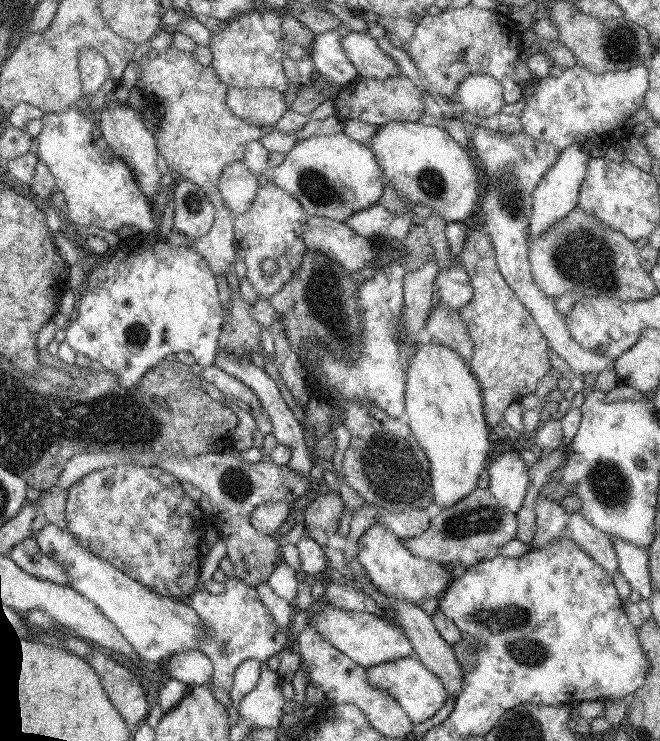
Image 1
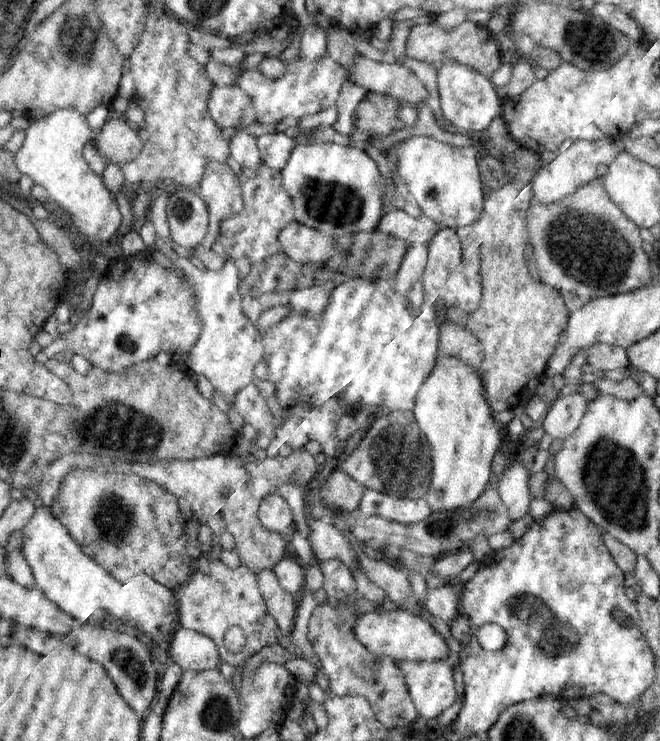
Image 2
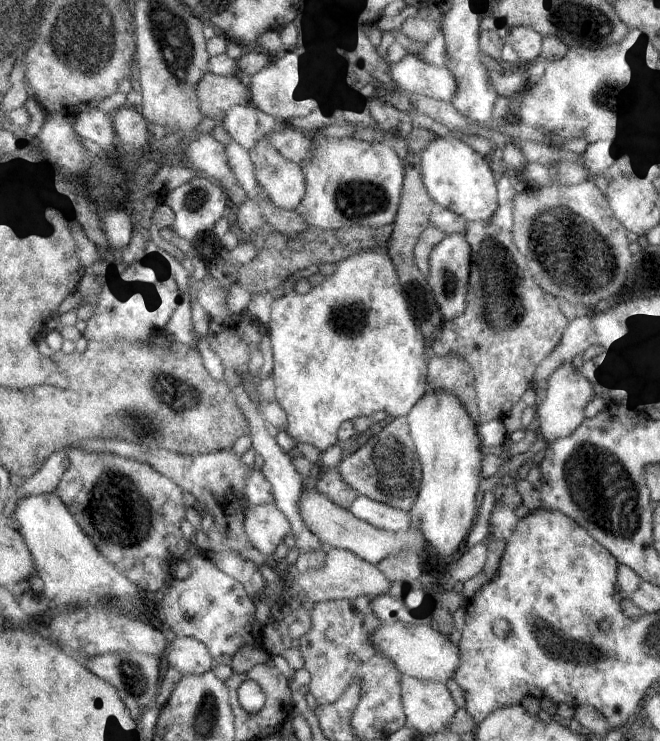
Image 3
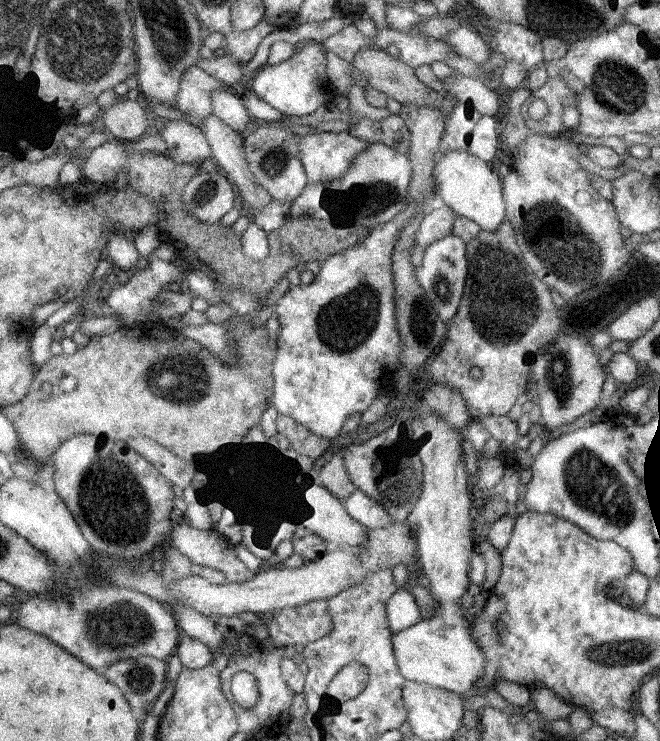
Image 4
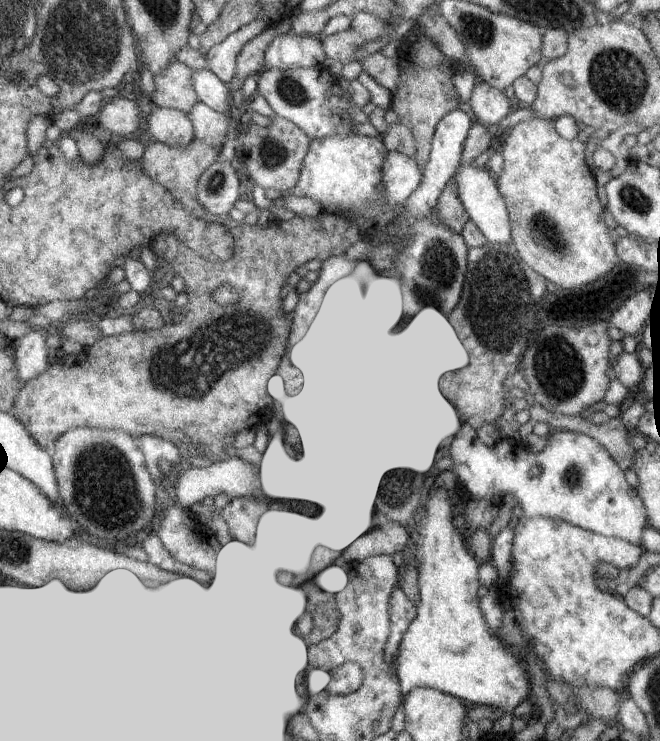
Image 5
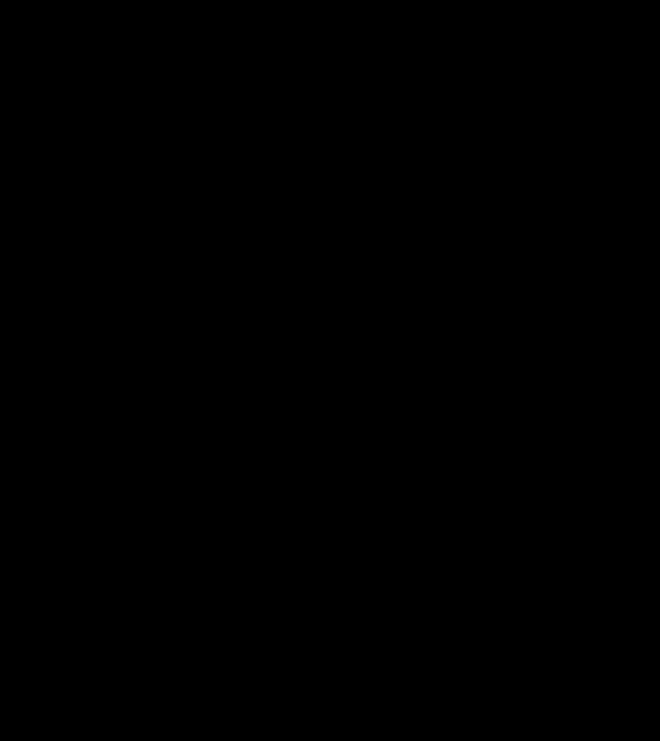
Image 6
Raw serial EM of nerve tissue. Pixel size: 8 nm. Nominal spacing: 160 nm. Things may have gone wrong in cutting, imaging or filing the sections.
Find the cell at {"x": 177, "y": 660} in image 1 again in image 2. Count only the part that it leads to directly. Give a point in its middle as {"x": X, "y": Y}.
{"x": 192, "y": 652}

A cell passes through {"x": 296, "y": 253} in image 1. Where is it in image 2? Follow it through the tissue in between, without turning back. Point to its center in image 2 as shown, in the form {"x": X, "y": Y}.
{"x": 255, "y": 232}

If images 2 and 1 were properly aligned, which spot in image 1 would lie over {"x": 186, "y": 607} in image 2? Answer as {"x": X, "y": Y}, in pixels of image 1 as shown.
{"x": 178, "y": 615}

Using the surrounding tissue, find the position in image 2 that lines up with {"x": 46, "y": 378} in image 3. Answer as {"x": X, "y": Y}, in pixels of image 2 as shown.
{"x": 38, "y": 386}

